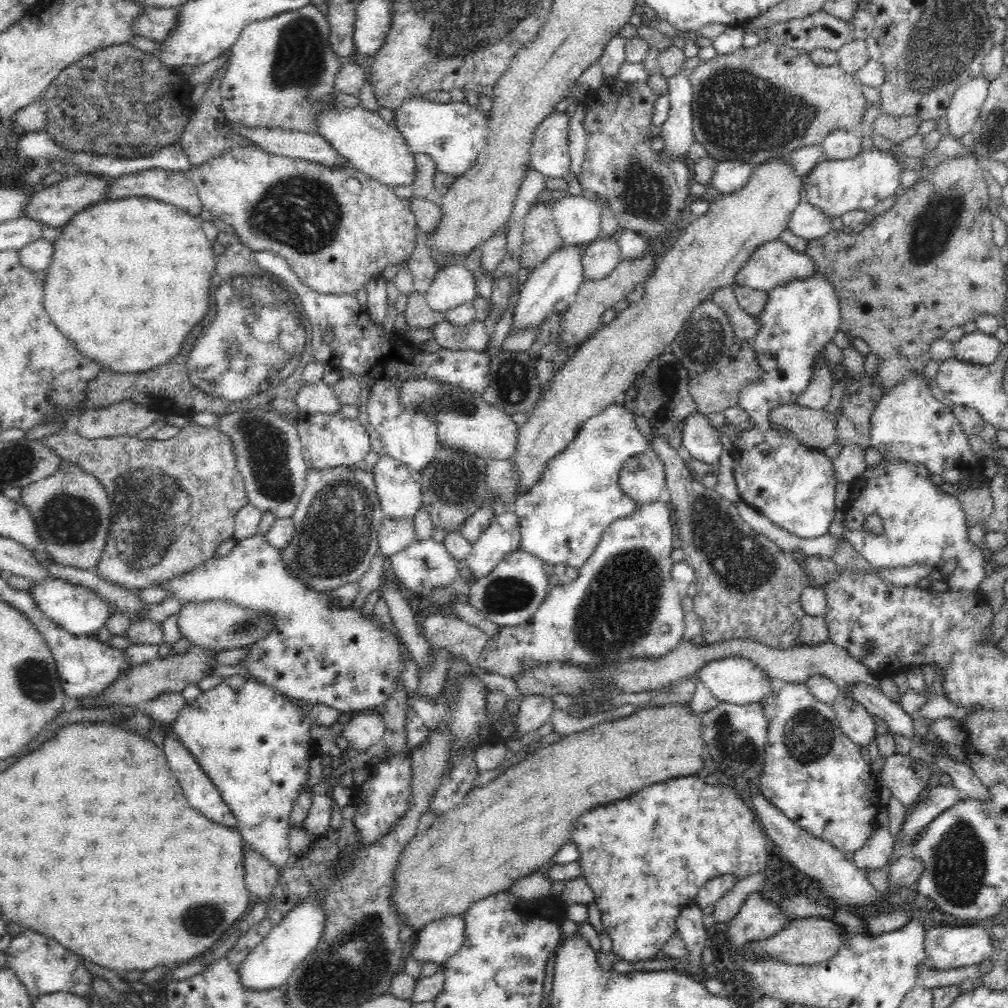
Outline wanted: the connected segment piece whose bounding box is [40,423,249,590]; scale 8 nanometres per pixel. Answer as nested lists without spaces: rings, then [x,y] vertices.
[[[193,423],[180,428],[180,432],[168,440],[143,441],[128,435],[88,440],[64,428],[40,441],[62,461],[76,463],[103,484],[111,504],[111,523],[96,567],[104,580],[120,585],[124,590],[160,586],[169,578],[207,561],[222,540],[233,536],[236,514],[249,503],[244,477],[236,469],[237,455],[232,441],[216,427],[205,428]]]

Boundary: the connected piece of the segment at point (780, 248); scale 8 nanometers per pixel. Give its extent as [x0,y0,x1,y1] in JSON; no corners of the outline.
[736,240,816,292]

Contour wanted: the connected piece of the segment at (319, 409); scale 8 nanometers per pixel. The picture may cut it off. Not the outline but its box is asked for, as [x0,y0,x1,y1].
[293,381,345,414]

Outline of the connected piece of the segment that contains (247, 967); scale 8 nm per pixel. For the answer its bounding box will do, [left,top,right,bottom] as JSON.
[238,898,325,992]

